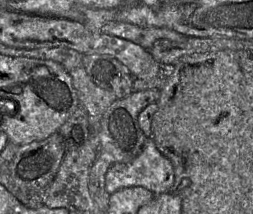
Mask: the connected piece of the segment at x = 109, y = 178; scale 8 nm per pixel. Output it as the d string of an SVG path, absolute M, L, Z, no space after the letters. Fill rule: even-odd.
M147 137L140 154L127 163L112 164L105 175L105 190L112 194L127 187L144 187L154 195L167 193L174 184L171 161Z

